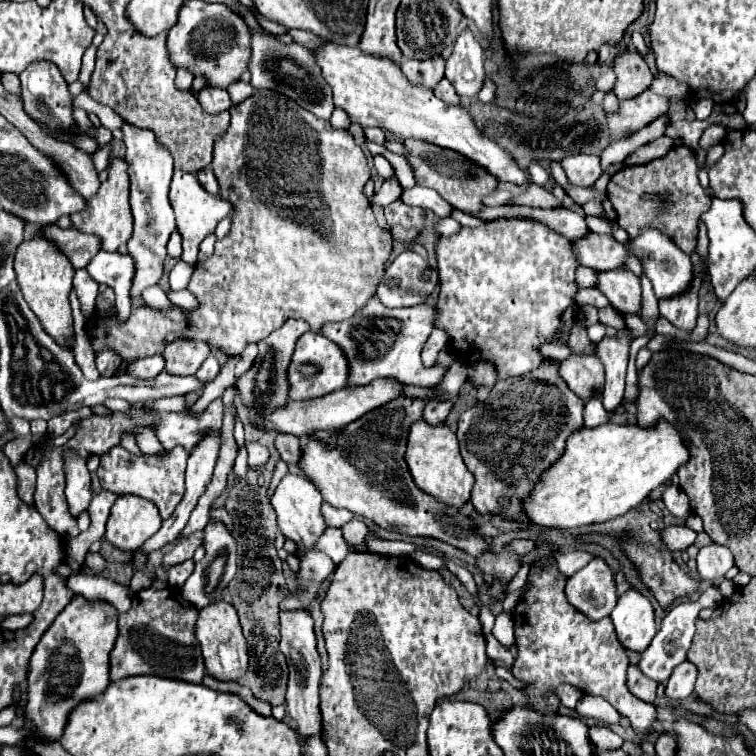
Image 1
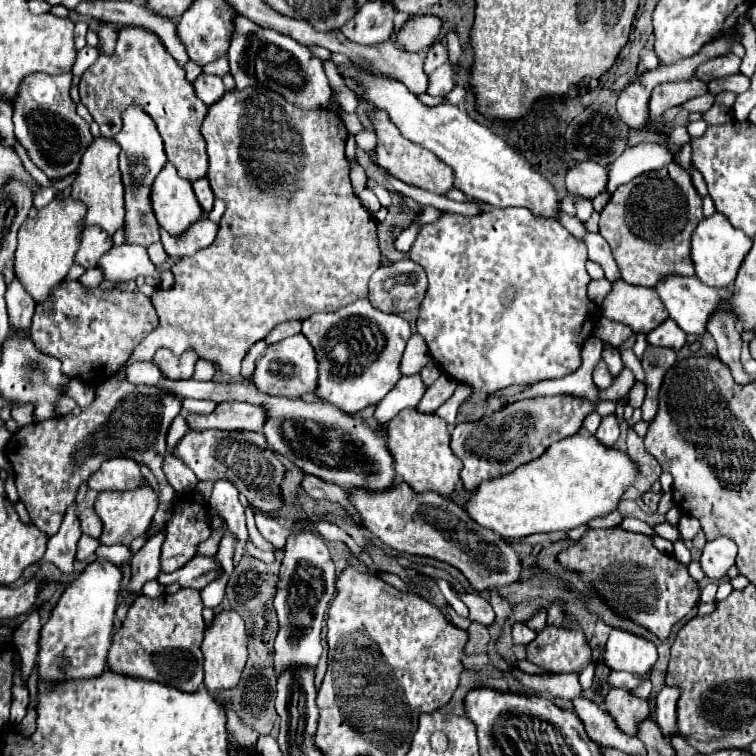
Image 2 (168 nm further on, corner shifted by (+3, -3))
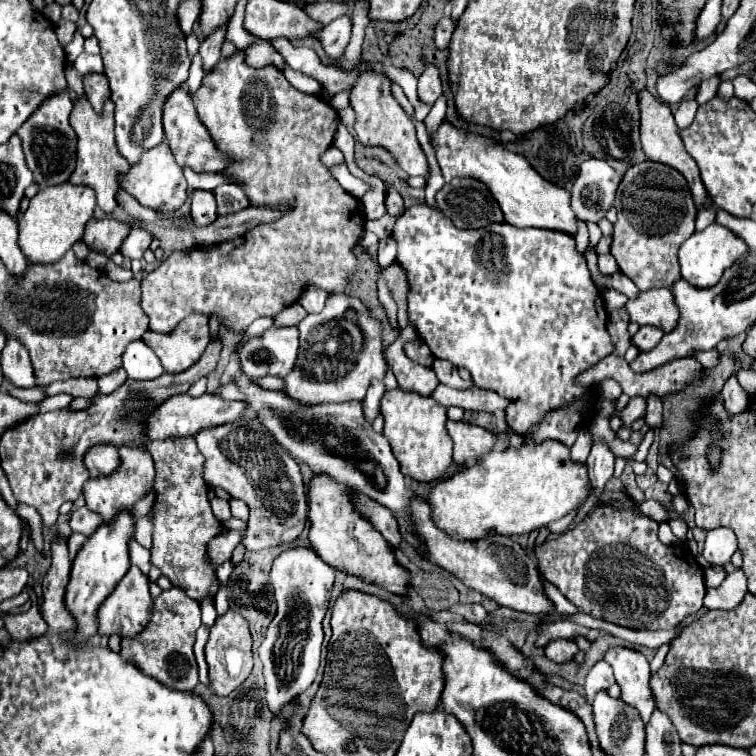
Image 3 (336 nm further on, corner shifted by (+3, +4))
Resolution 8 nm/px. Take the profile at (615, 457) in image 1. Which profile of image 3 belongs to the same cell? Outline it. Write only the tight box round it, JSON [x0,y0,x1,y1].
[425,440,589,540]

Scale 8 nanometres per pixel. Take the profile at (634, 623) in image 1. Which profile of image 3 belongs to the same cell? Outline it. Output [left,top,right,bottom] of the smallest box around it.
[605,648,655,724]

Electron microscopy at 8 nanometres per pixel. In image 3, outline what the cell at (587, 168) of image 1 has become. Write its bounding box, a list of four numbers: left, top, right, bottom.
[571,158,621,222]

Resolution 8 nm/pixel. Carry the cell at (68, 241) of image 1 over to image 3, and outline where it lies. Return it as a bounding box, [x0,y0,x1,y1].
[83,218,131,256]

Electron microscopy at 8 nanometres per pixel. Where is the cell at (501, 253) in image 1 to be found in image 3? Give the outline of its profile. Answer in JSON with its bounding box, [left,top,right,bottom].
[393,204,615,436]

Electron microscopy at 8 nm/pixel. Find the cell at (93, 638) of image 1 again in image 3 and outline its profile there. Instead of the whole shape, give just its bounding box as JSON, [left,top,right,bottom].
[65,510,135,646]

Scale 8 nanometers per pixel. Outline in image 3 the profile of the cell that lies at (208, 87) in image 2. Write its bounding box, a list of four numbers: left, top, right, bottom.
[199,24,227,72]

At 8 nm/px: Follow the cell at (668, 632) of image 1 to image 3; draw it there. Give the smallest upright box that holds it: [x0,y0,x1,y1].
[585,660,615,704]

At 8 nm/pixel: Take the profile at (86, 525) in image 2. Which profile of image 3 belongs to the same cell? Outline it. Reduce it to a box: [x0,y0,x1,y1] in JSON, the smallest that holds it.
[69,506,101,536]

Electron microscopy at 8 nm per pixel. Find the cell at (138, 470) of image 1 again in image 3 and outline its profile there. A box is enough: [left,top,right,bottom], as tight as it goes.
[83,444,119,478]

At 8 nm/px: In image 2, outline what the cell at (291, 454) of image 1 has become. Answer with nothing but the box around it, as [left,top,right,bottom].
[301,473,343,507]

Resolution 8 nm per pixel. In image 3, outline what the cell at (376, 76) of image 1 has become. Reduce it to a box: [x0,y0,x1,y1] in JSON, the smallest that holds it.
[433,122,577,236]

